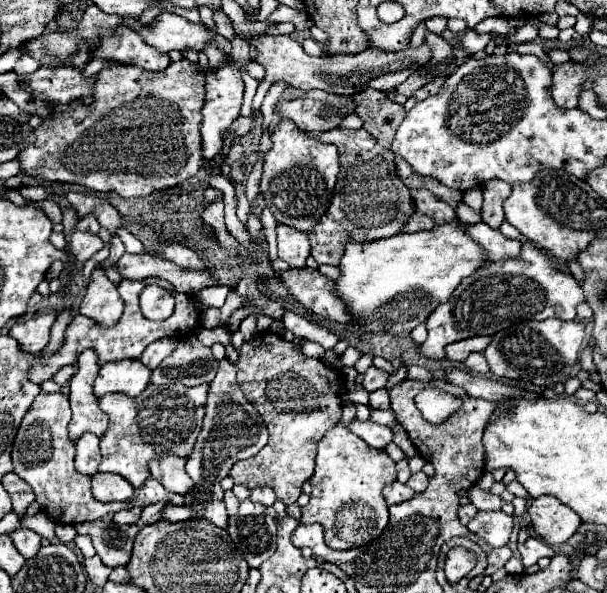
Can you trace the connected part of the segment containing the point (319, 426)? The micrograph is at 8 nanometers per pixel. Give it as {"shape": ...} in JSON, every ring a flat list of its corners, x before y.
{"shape":[[261,331,253,335,249,341,241,345,237,351,239,359,235,363,237,369,237,383,247,401,261,413,263,421,269,429,269,443,255,455,245,461,237,461,231,469,231,479,239,485,245,485,249,489,269,485,275,489,277,499,281,499,285,505,295,503,301,495,301,485,311,479,313,467,315,467,315,455,317,455,317,443,319,439,339,423,341,419,341,389,343,389,343,373,337,369,331,369,325,361,305,357,303,353,295,351,295,345,285,341,281,335,273,331]]}

